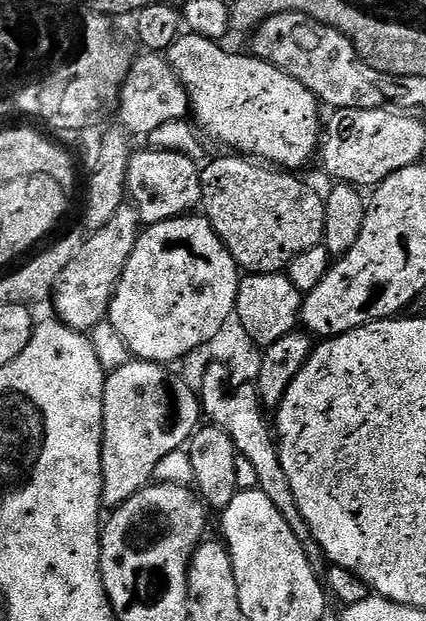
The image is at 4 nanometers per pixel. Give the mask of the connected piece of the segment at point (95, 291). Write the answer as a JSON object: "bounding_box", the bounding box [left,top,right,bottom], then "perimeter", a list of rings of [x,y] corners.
{"bounding_box":[53,201,141,333],"perimeter":[[[125,201],[117,209],[109,222],[101,225],[101,229],[91,231],[84,238],[82,247],[65,265],[61,277],[55,283],[53,292],[54,314],[60,323],[71,327],[74,331],[90,333],[98,323],[107,319],[107,311],[111,308],[111,296],[115,294],[115,286],[125,273],[125,265],[133,253],[141,234],[141,220],[137,209]]]}

